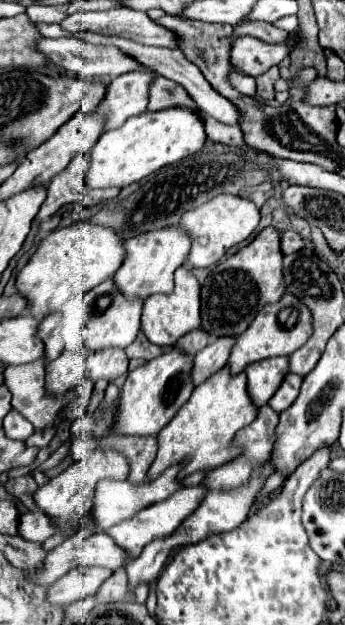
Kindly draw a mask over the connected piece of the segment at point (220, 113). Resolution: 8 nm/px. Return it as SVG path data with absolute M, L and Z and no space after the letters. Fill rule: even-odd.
M74 33L74 37L82 39L82 41L86 41L86 43L94 43L94 45L114 45L114 47L118 47L118 49L124 51L128 57L140 61L140 65L152 69L156 75L162 75L162 77L166 77L166 79L172 79L172 81L180 83L180 85L188 91L188 95L198 103L198 107L200 107L204 113L212 115L212 117L218 119L220 123L238 125L238 109L236 109L228 99L224 99L220 93L216 93L216 91L212 89L212 85L208 85L208 81L204 79L204 75L200 73L200 69L198 69L194 63L190 63L190 61L184 57L182 51L178 51L178 49L166 49L166 47L146 47L146 45L140 45L140 43L132 43L132 41L128 41L128 39L106 37L106 35L94 35L94 33Z

